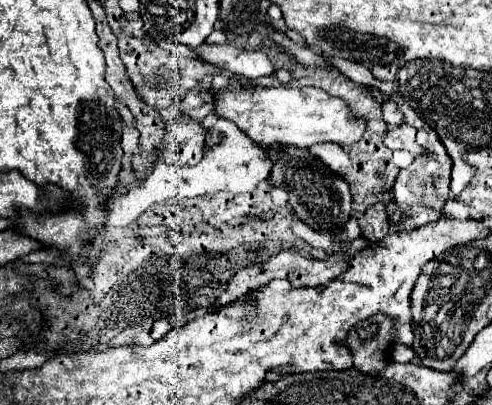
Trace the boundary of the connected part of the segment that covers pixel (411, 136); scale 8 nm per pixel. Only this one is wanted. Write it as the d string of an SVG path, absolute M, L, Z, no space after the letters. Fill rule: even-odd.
M402 122L400 126L396 126L392 130L386 130L384 146L388 146L390 150L406 150L414 158L424 154L424 148L418 146L418 142L416 142L416 128L406 122Z

